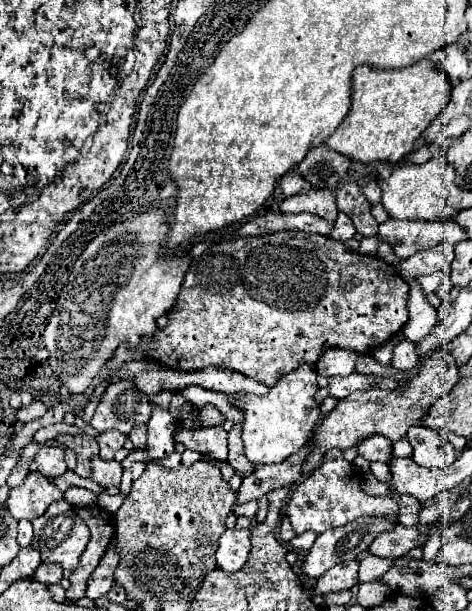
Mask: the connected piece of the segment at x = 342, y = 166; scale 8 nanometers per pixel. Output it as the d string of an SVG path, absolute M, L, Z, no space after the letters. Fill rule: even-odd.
M319 145L309 149L305 159L297 165L303 179L311 183L313 189L331 189L335 191L339 183L347 177L349 171L349 157L339 155L337 151L329 149L327 145Z

